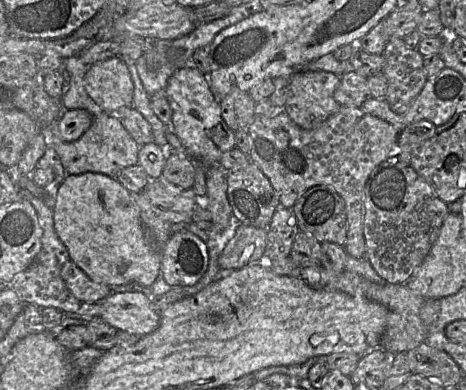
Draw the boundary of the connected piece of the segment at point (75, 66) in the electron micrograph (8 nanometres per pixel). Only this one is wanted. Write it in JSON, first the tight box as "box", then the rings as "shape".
{"box":[44,55,139,178],"shape":[[[78,55],[64,60],[63,69],[71,73],[71,84],[69,90],[62,98],[59,98],[62,103],[62,111],[83,109],[91,115],[92,122],[88,130],[78,140],[64,142],[59,136],[57,121],[55,121],[44,130],[44,133],[47,137],[47,145],[53,148],[59,156],[67,176],[98,173],[114,178],[123,168],[137,165],[139,146],[115,115],[104,112],[87,95],[84,87],[84,77],[90,66],[83,63]]]}

